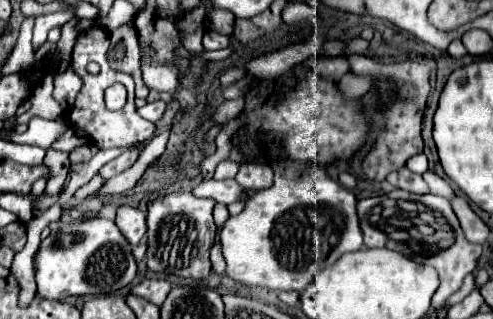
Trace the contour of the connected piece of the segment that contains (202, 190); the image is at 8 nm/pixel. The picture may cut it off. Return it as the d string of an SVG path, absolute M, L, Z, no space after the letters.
M201 180L193 190L193 196L209 196L209 198L215 198L217 202L223 202L223 204L231 204L235 202L241 194L243 194L243 188L235 182L235 180Z

